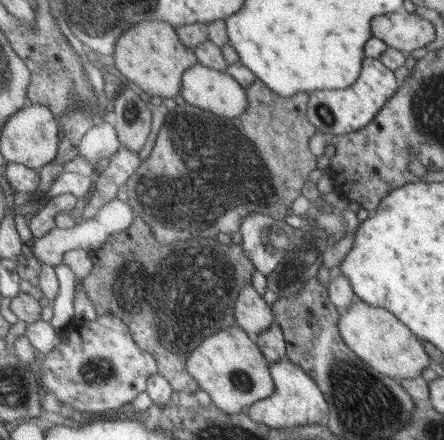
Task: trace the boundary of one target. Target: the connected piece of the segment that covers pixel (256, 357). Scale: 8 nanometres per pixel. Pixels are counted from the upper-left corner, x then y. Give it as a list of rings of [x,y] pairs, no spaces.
[[[236,323],[230,327],[216,331],[214,335],[207,337],[192,351],[192,355],[186,359],[188,364],[188,373],[191,380],[201,389],[210,395],[212,403],[218,406],[218,409],[232,415],[247,410],[252,404],[260,399],[272,395],[274,391],[274,382],[270,375],[269,363],[260,351],[258,344],[253,336],[247,334]]]

